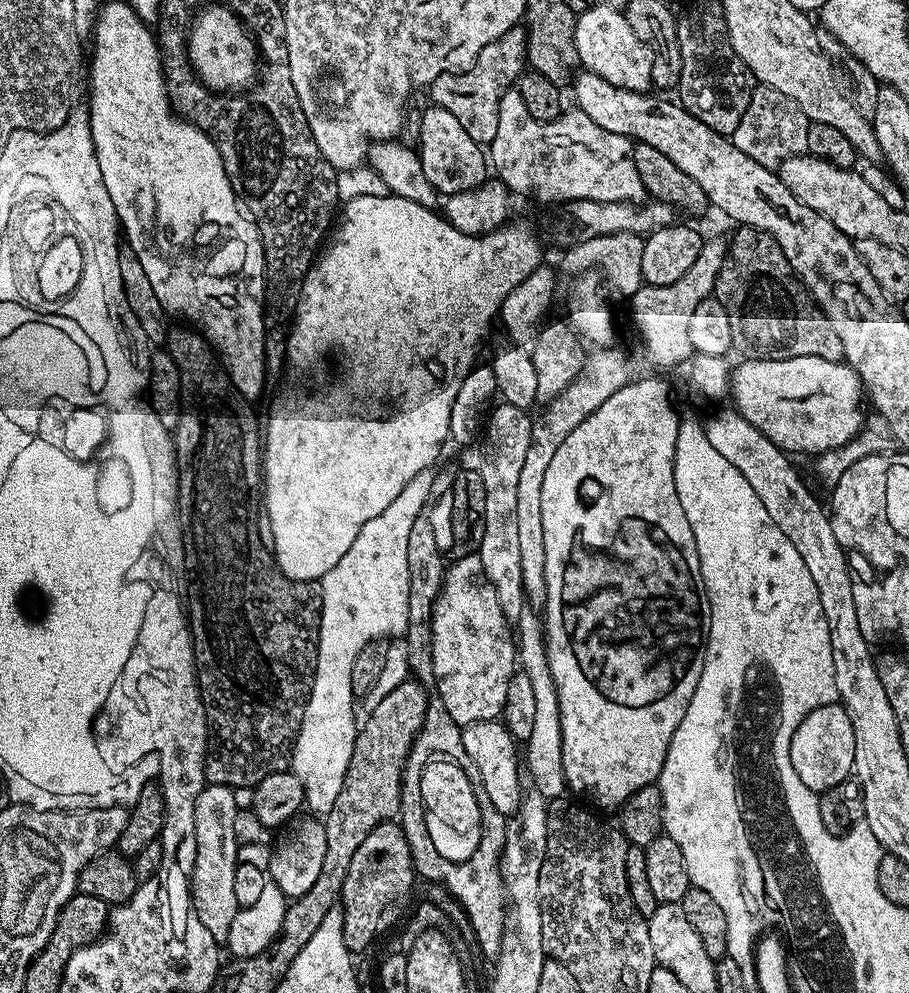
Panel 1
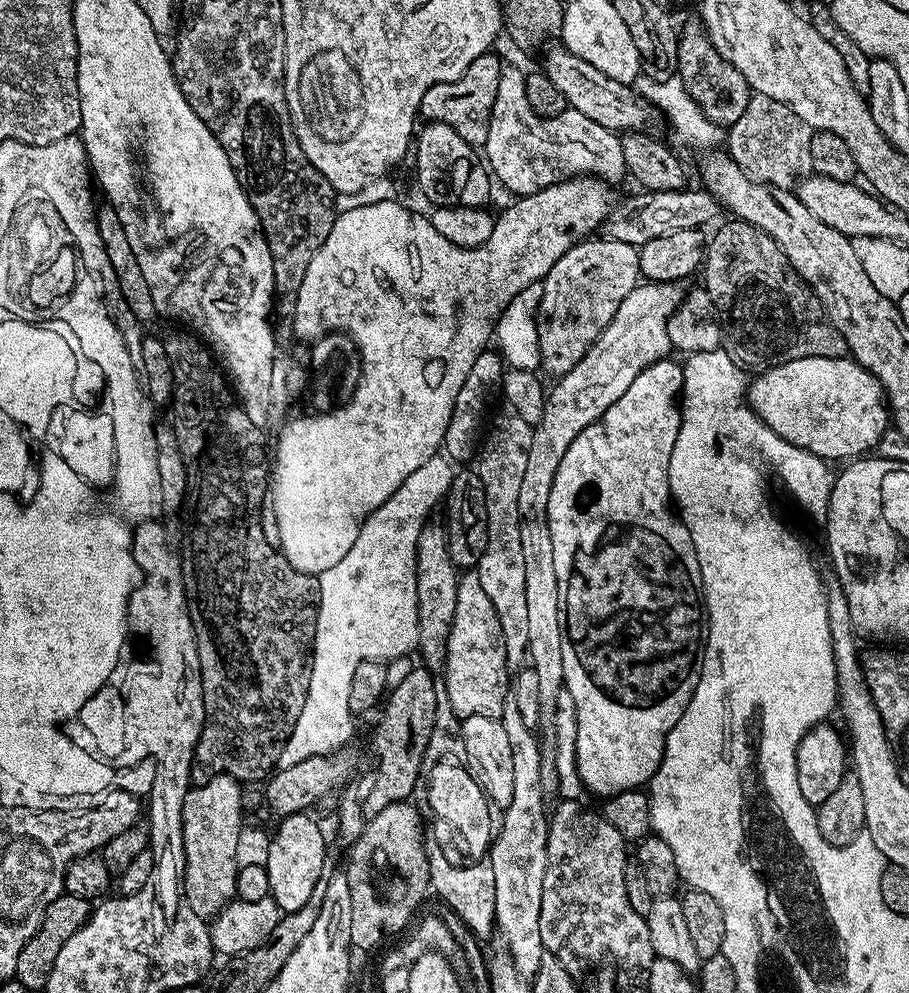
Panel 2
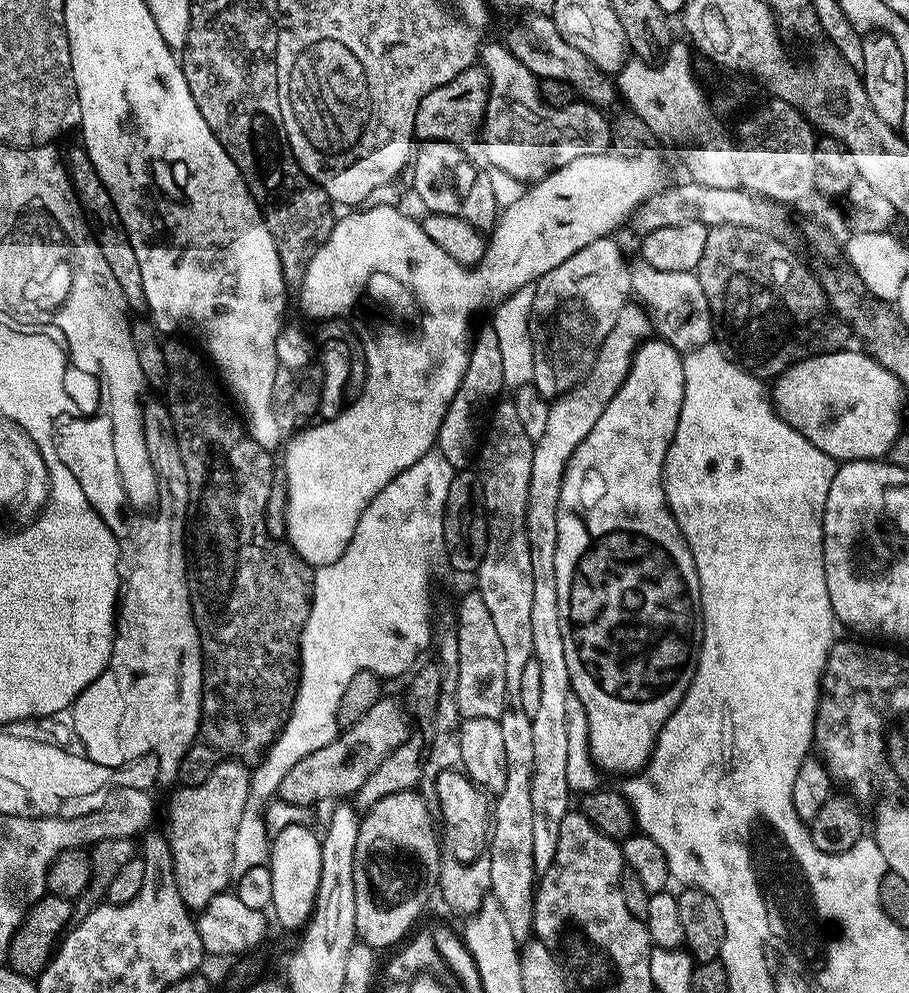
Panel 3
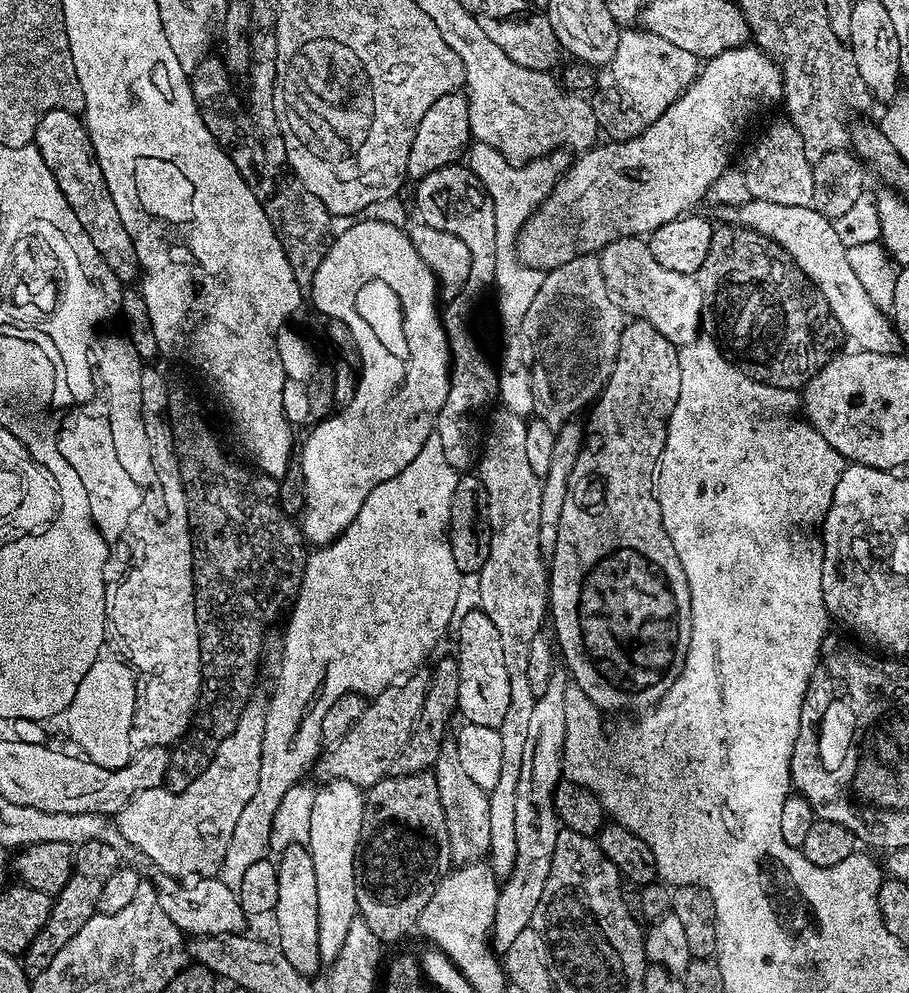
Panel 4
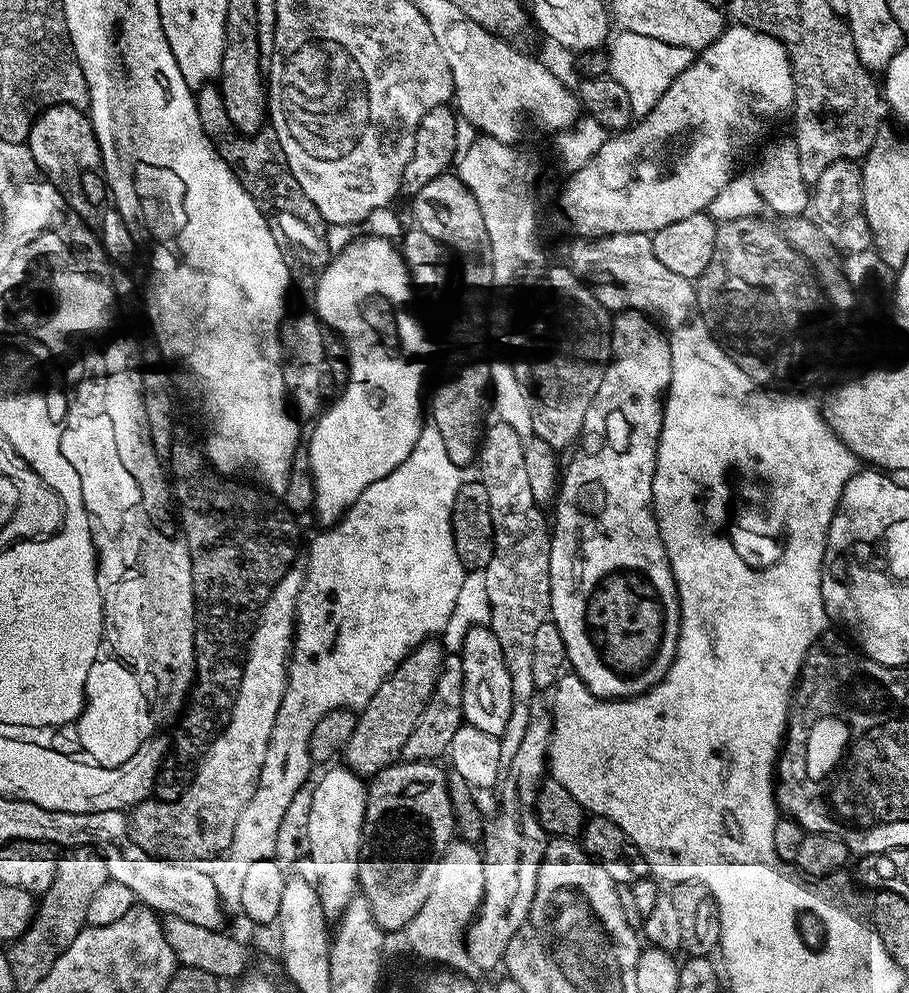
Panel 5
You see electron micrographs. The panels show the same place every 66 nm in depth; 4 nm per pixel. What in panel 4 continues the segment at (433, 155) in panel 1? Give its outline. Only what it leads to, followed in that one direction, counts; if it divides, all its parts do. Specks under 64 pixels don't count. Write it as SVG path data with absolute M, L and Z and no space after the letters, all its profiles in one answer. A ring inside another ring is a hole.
M457 162L447 164L430 174L426 174L415 185L416 187L416 208L420 211L419 219L425 224L434 226L434 230L446 230L446 234L454 234L470 250L470 278L466 288L470 293L480 292L484 287L491 285L496 279L496 253L498 245L496 243L496 223L492 213L492 202L488 199L488 194L484 187L480 185L480 179L472 173L472 169L463 163Z

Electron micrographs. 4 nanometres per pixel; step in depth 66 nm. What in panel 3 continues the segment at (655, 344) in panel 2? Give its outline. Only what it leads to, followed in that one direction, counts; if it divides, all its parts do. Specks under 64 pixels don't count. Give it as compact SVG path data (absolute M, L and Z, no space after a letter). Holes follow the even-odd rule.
M635 302L625 303L624 309L618 314L618 322L614 322L614 330L606 334L606 342L600 347L594 366L589 370L588 377L577 388L571 388L565 396L554 400L550 406L550 418L546 421L546 431L542 438L534 442L532 449L532 465L530 466L530 493L527 499L527 541L530 544L530 564L533 571L532 589L532 629L534 629L534 659L542 666L542 699L538 701L538 710L532 718L534 726L534 768L530 782L530 802L534 818L534 869L543 872L554 862L554 850L558 850L558 830L562 830L562 818L570 810L568 796L570 789L567 782L567 734L566 734L566 698L573 695L570 682L570 670L566 666L566 649L562 647L562 626L558 626L558 578L555 577L555 559L557 558L558 502L561 500L562 478L566 474L566 466L570 458L576 454L578 446L582 446L582 438L594 430L594 422L602 416L610 398L620 388L626 378L628 367L632 365L632 355L641 343L649 339L653 331L652 321L647 312Z

